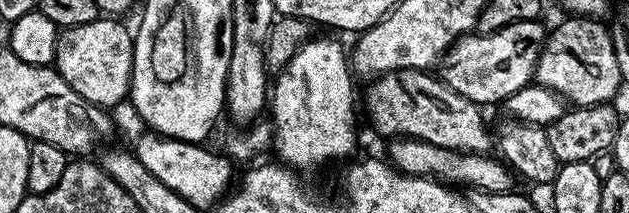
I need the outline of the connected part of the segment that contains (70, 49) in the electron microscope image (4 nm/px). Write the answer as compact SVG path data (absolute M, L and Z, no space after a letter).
M101 17L90 21L90 25L78 25L59 32L56 41L56 61L55 70L60 72L60 76L86 101L93 103L95 107L112 109L115 103L120 103L129 98L132 86L132 41L134 35L112 17Z

